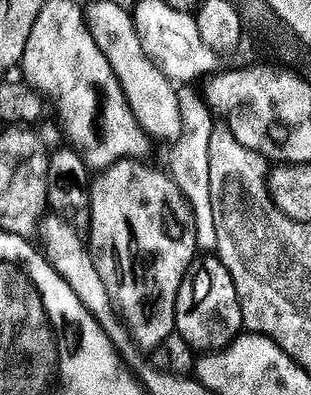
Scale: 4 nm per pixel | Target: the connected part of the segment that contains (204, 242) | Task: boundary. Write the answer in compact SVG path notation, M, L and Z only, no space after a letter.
M183 86L178 89L183 134L177 143L172 145L171 162L167 166L170 177L186 196L196 218L196 244L200 251L211 254L217 246L217 233L213 221L211 192L209 190L209 142L215 127L215 121L206 104L191 88Z

